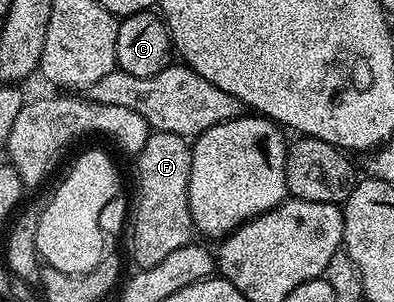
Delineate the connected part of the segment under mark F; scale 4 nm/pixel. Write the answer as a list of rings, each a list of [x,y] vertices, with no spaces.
[[[150,131],[141,152],[136,153],[137,193],[133,196],[133,213],[129,216],[129,244],[138,269],[150,268],[179,246],[194,239],[195,229],[187,188],[191,182],[190,141],[184,136]]]

